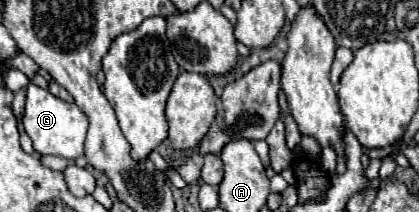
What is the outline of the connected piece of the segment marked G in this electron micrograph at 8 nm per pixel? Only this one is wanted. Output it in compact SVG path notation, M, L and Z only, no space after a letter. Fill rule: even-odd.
M33 81L27 85L25 111L23 111L21 123L23 123L25 133L31 137L35 151L39 151L41 155L59 155L69 161L83 155L83 141L87 133L85 113L75 103L67 103L51 95L47 89L37 87Z

